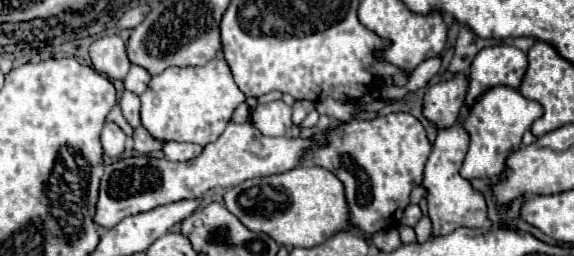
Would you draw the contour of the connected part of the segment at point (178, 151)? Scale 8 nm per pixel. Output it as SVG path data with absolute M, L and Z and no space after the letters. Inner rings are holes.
M169 141L163 147L163 153L169 161L189 161L201 153L201 145L195 143L179 143L179 141Z

